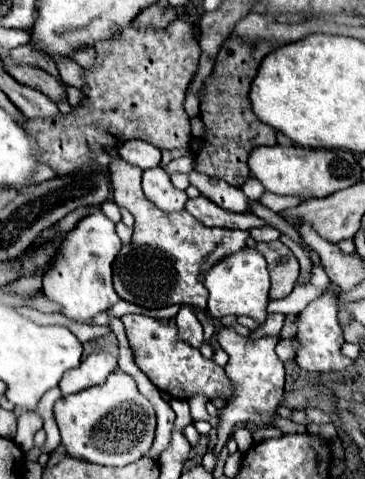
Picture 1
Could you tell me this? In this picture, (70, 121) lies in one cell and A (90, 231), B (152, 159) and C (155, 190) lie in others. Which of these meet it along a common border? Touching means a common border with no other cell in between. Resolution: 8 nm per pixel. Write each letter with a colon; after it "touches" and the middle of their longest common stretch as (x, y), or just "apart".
A: apart
B: touches (143, 141)
C: apart

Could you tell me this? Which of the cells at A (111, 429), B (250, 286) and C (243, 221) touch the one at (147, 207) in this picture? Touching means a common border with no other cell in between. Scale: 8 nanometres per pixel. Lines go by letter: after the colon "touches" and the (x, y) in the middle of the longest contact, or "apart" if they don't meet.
A: apart
B: touches (209, 270)
C: touches (213, 226)

